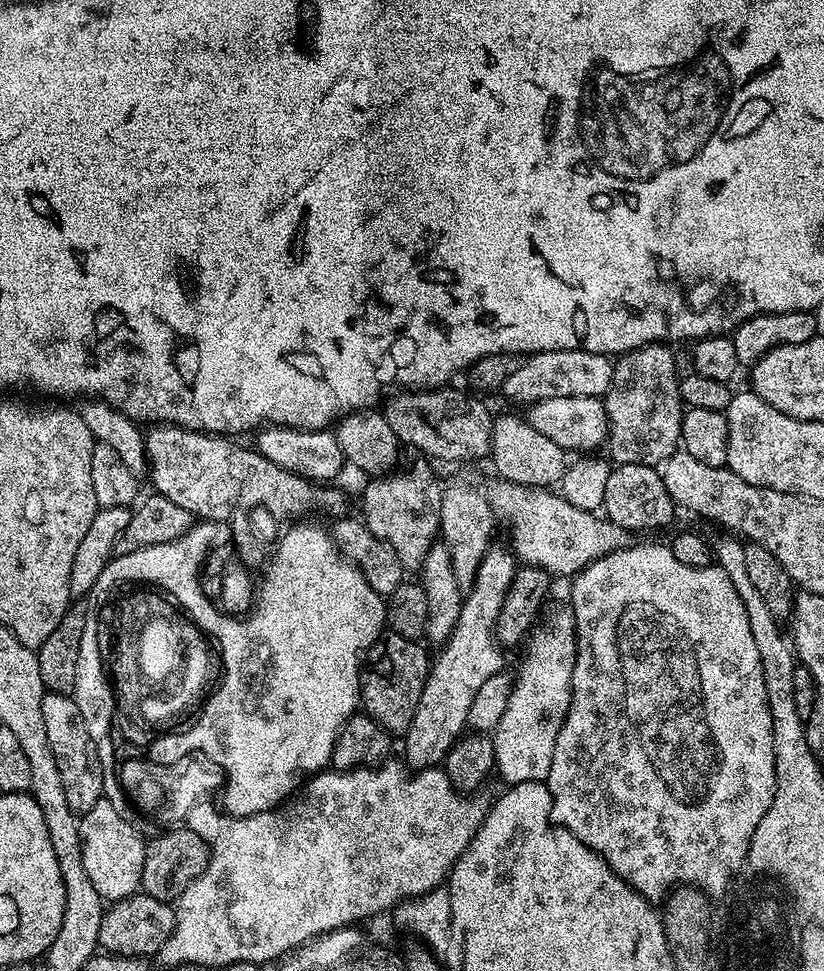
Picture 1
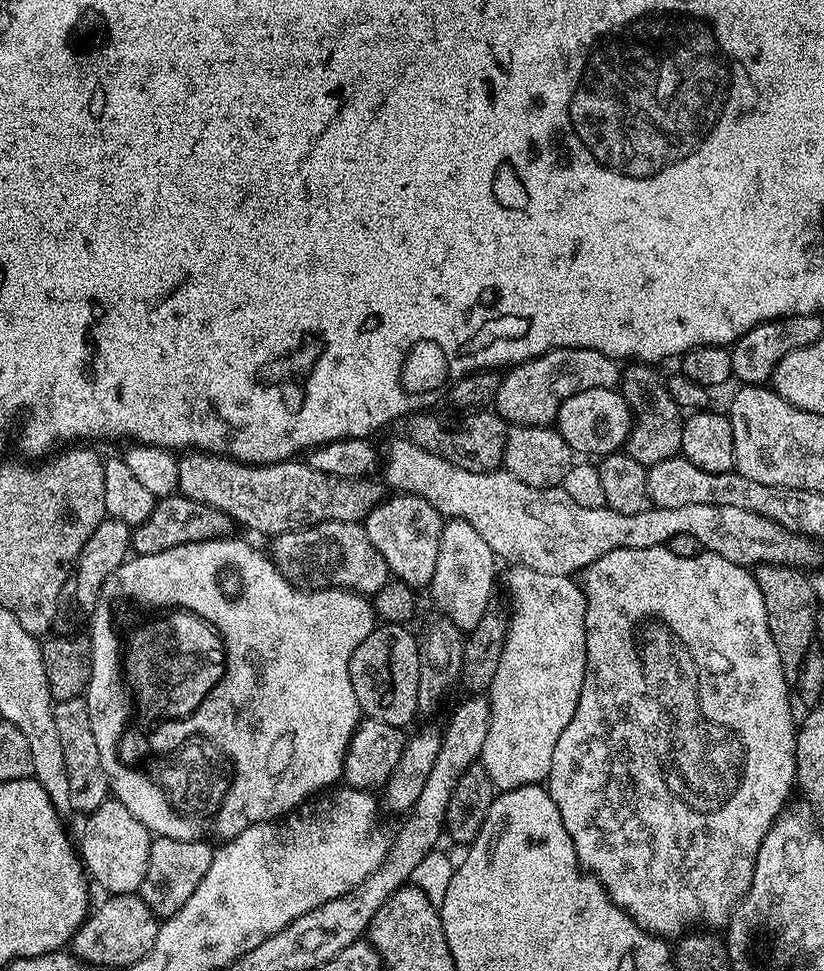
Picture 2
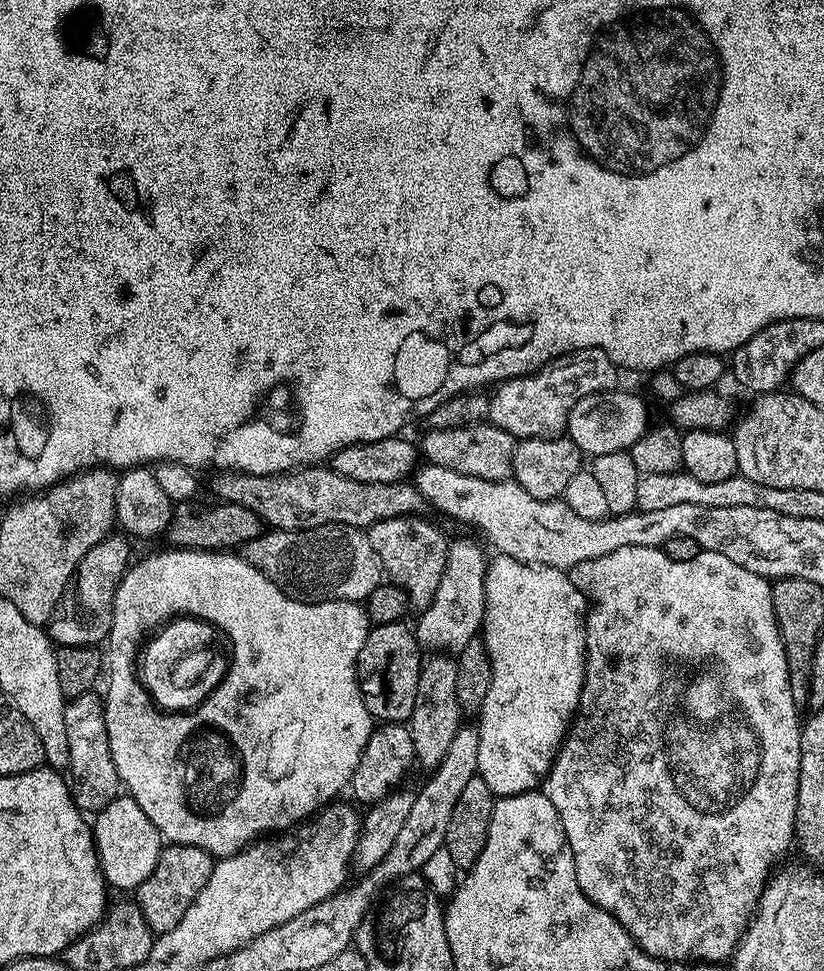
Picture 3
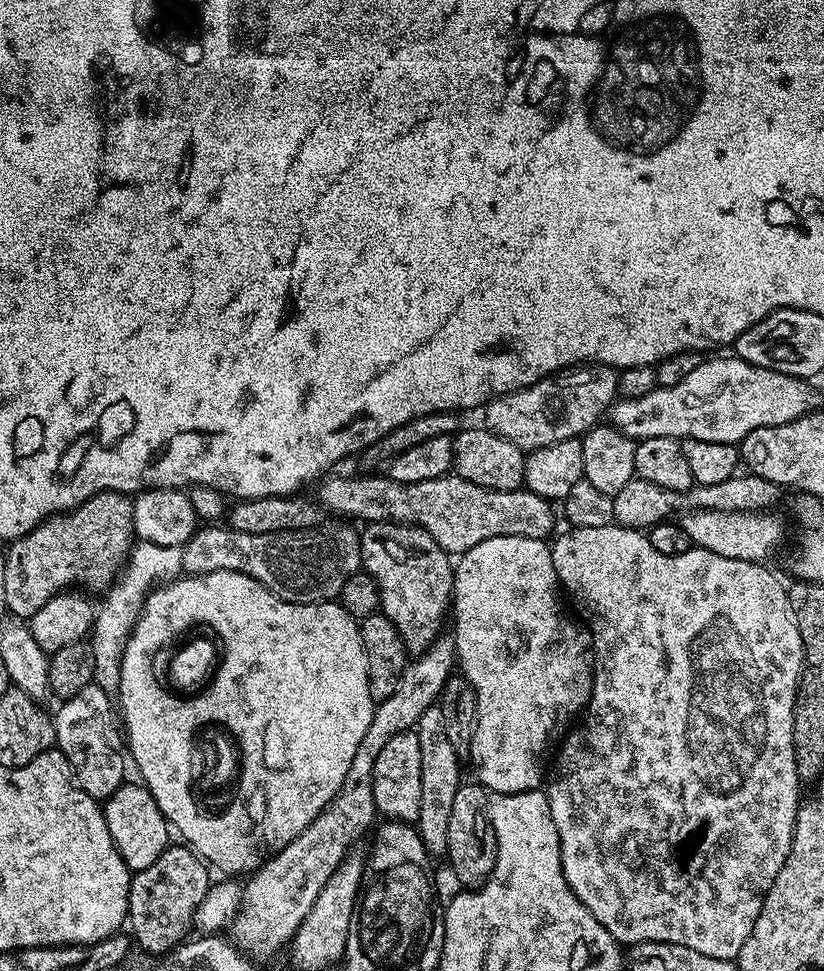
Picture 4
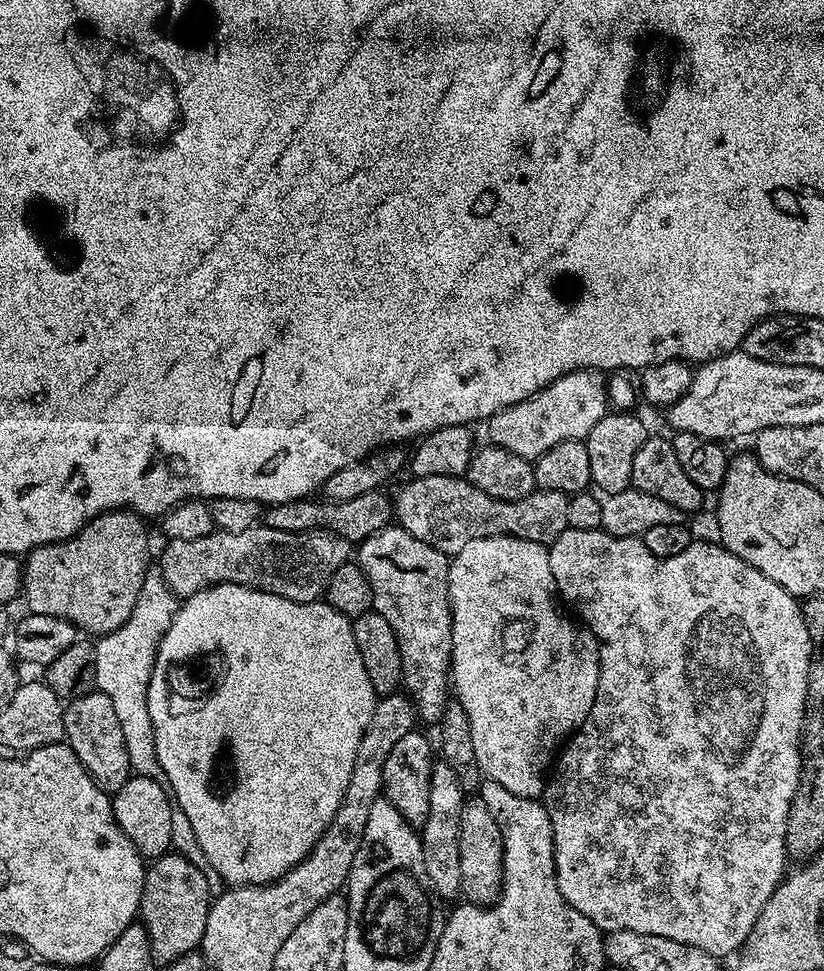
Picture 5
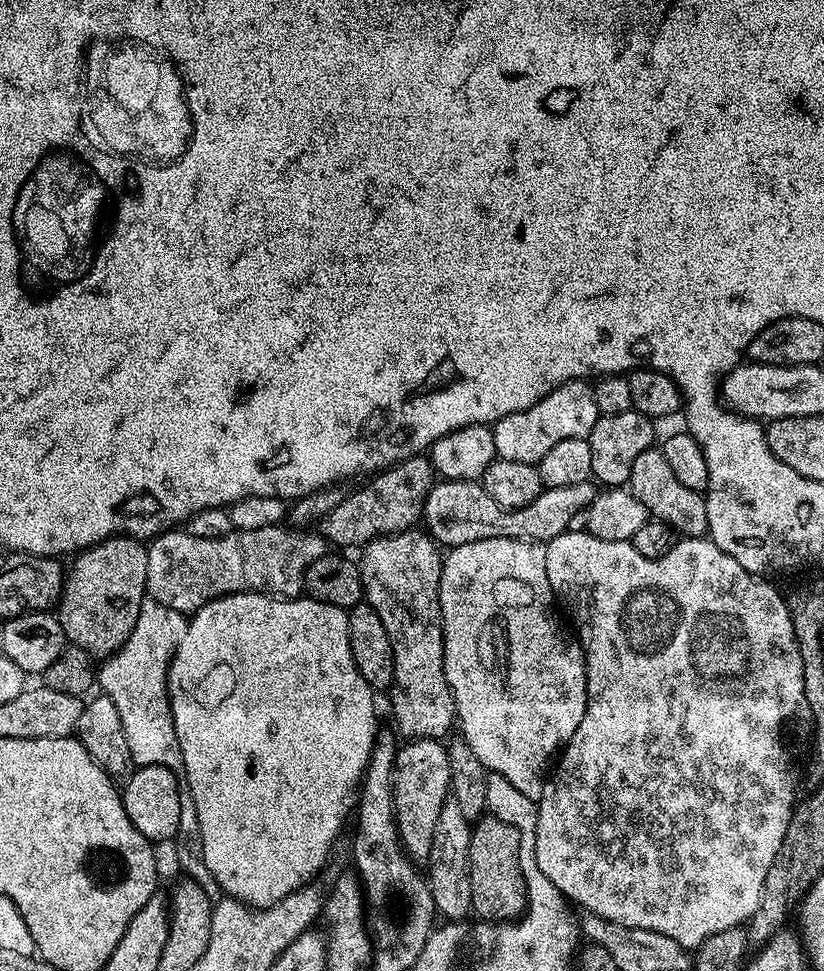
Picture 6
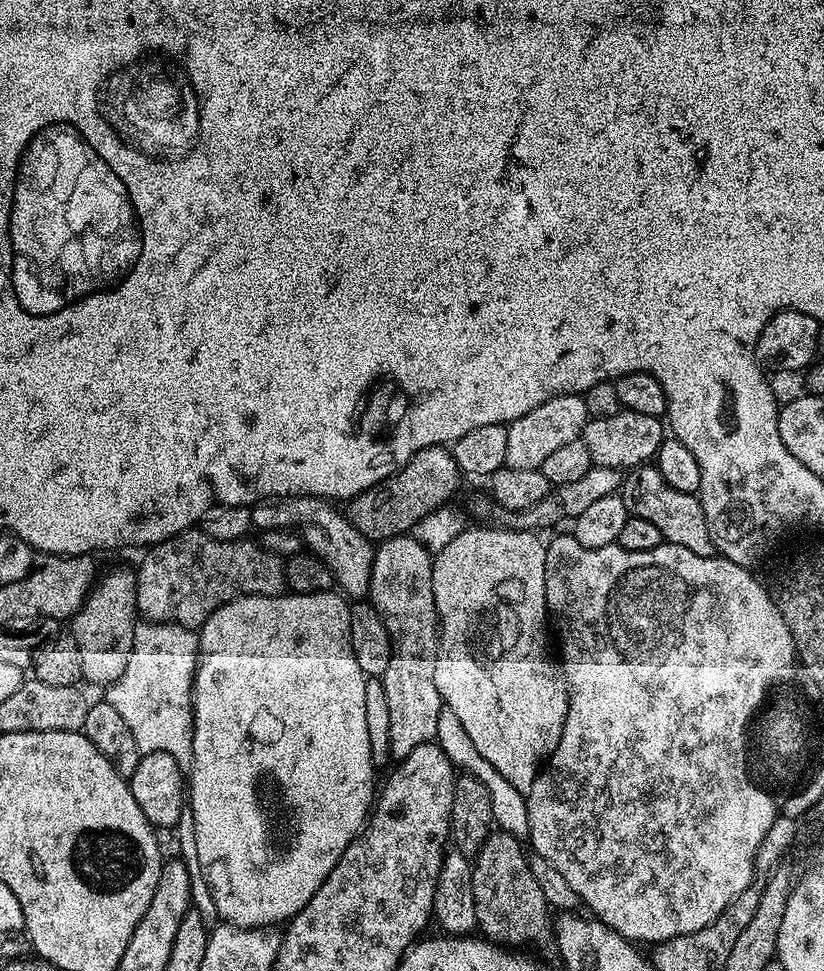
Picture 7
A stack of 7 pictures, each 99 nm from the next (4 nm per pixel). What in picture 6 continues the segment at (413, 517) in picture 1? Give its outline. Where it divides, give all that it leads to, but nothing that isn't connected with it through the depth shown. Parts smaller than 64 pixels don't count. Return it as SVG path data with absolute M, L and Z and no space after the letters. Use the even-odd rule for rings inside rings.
M409 530L400 533L394 533L392 536L383 536L377 540L371 540L369 544L364 545L362 555L359 557L360 577L362 578L362 586L366 602L378 614L378 618L382 618L382 626L386 626L386 634L390 634L390 642L394 650L394 678L390 689L390 697L392 696L392 716L396 719L394 728L401 737L411 738L413 740L440 740L447 737L448 731L453 731L456 719L456 703L452 697L450 686L446 682L446 674L444 673L444 624L440 621L440 566L442 563L442 552L435 540L424 530Z

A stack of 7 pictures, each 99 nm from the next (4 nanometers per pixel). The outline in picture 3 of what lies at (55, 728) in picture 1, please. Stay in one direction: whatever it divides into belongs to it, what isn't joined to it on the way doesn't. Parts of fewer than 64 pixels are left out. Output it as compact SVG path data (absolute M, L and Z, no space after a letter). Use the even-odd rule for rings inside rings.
M95 691L73 696L65 703L66 743L70 745L70 758L67 771L70 775L70 788L74 793L77 808L88 814L101 812L111 800L121 795L122 783L116 769L113 752L106 732L104 702Z

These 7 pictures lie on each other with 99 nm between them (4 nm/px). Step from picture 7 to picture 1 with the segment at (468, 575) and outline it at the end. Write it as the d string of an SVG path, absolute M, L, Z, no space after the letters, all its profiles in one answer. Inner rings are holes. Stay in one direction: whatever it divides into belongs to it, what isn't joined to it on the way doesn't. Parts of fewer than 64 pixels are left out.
M571 607L556 608L548 616L545 628L537 627L527 637L528 649L524 652L524 661L520 669L514 672L514 683L510 702L506 706L506 714L502 714L502 722L494 730L492 745L496 759L495 771L505 781L505 785L529 784L547 781L550 774L550 762L554 762L554 742L564 725L566 714L572 701L572 679L574 678L574 662L576 661L576 619L572 616Z

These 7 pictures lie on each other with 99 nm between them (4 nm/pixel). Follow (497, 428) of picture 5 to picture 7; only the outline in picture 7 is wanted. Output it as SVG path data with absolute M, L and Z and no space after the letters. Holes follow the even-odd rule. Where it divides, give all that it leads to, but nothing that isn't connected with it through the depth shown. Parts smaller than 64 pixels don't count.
M583 395L555 396L542 406L534 406L530 414L522 414L522 418L507 425L505 465L514 470L534 470L540 468L542 462L553 450L566 446L566 442L574 442L584 435L590 417L586 410Z

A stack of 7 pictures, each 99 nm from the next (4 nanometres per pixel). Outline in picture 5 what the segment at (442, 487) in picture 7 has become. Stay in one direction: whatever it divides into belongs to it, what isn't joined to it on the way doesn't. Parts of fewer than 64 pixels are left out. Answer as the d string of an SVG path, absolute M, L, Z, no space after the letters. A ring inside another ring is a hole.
M375 490L361 494L358 498L350 498L349 501L305 498L273 504L267 509L266 524L267 527L274 530L290 530L291 532L326 530L327 532L336 532L350 542L359 542L370 538L375 532L381 532L384 528L389 527L393 519L393 501L389 497L388 499L384 497L382 493L384 492Z

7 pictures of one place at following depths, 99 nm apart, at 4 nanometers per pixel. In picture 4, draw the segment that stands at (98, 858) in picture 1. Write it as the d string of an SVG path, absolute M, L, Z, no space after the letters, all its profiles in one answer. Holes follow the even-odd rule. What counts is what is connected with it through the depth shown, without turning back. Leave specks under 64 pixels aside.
M140 782L135 783L121 784L102 804L106 826L110 826L110 838L114 838L118 854L122 854L128 871L133 874L146 870L146 866L151 866L153 862L158 862L161 854L170 847L168 819L162 814L162 810L158 810L158 802L154 802L148 787Z

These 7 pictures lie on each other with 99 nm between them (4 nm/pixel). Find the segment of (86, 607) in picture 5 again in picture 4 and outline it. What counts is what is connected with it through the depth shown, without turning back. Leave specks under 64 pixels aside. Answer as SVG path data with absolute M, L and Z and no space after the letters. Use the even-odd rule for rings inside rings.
M99 492L86 502L82 502L70 512L57 514L43 520L30 534L11 541L7 545L8 553L3 553L6 562L6 606L11 615L16 618L27 618L38 614L50 598L59 596L61 592L73 586L83 586L85 589L103 593L112 587L117 576L124 571L128 563L128 554L134 543L132 530L132 501L131 495L122 492Z

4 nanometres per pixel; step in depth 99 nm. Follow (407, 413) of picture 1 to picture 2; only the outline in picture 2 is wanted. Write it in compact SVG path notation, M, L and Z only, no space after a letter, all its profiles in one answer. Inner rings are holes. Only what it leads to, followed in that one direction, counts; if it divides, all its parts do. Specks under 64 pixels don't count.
M436 410L417 412L407 421L407 439L430 454L438 454L438 458L446 458L446 462L454 466L462 466L462 470L494 472L503 465L509 425L495 411L468 410L457 415L460 416L457 420L443 420L438 413L432 411Z

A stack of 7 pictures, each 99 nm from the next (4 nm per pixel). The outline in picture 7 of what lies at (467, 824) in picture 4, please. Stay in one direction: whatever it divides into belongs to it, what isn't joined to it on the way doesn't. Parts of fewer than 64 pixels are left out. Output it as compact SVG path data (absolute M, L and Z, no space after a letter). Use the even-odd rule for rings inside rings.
M494 830L476 853L472 866L479 931L501 946L544 944L554 936L554 916L546 902L546 894L542 894L534 874L530 874L528 856L520 844L523 844L521 837Z

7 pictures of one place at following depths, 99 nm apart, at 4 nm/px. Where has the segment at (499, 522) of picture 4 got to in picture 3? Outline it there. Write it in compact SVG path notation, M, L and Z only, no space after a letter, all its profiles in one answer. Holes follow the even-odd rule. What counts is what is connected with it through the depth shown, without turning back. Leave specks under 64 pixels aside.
M309 466L278 476L224 474L216 492L229 504L255 509L272 530L313 528L323 524L345 524L367 530L379 520L395 516L411 517L420 508L422 497L415 483L358 482L338 474L331 466Z

